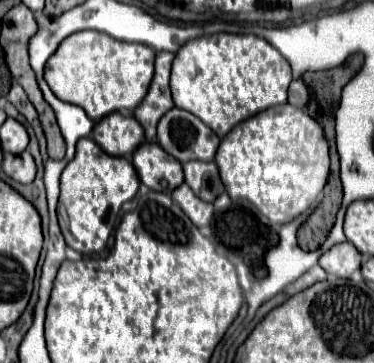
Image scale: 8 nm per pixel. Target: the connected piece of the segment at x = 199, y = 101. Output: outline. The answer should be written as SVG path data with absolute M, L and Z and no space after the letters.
M216 33L188 41L172 63L170 89L178 109L202 119L220 139L238 123L288 101L292 71L288 61L264 39L254 35Z

